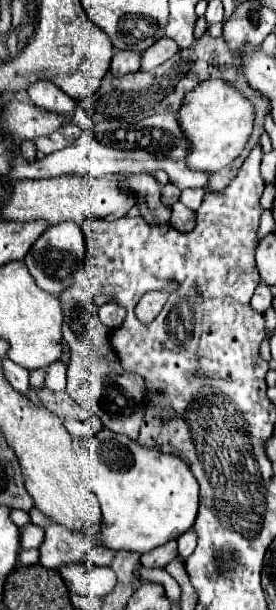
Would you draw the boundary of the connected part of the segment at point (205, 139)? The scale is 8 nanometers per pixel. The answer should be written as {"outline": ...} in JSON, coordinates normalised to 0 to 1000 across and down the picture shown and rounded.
{"outline":[[[757,130],[721,136],[707,146],[692,146],[663,172],[649,179],[649,202],[692,231],[692,254],[685,254],[685,274],[699,277],[750,277],[757,284],[793,280],[801,274],[822,274],[844,267],[851,257],[880,248],[924,198],[924,175],[917,169],[866,152],[851,143],[815,136],[808,130]]]}

